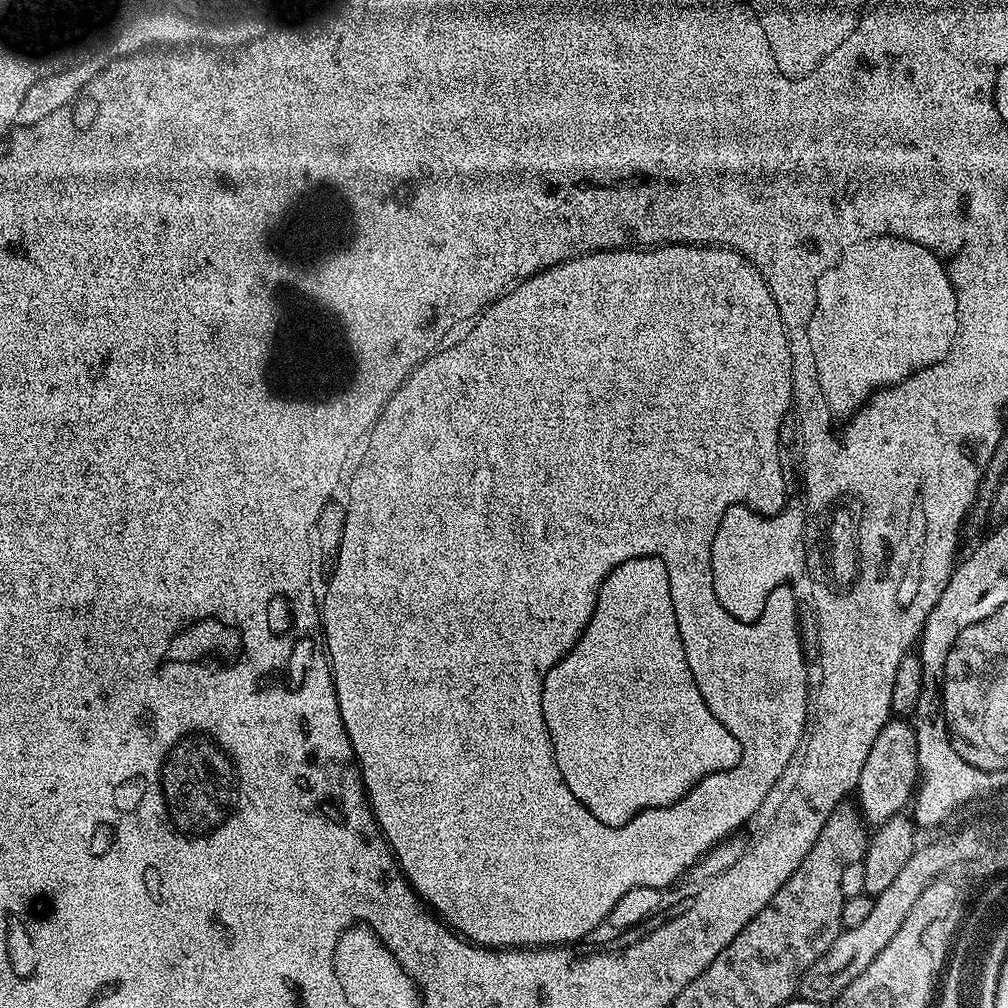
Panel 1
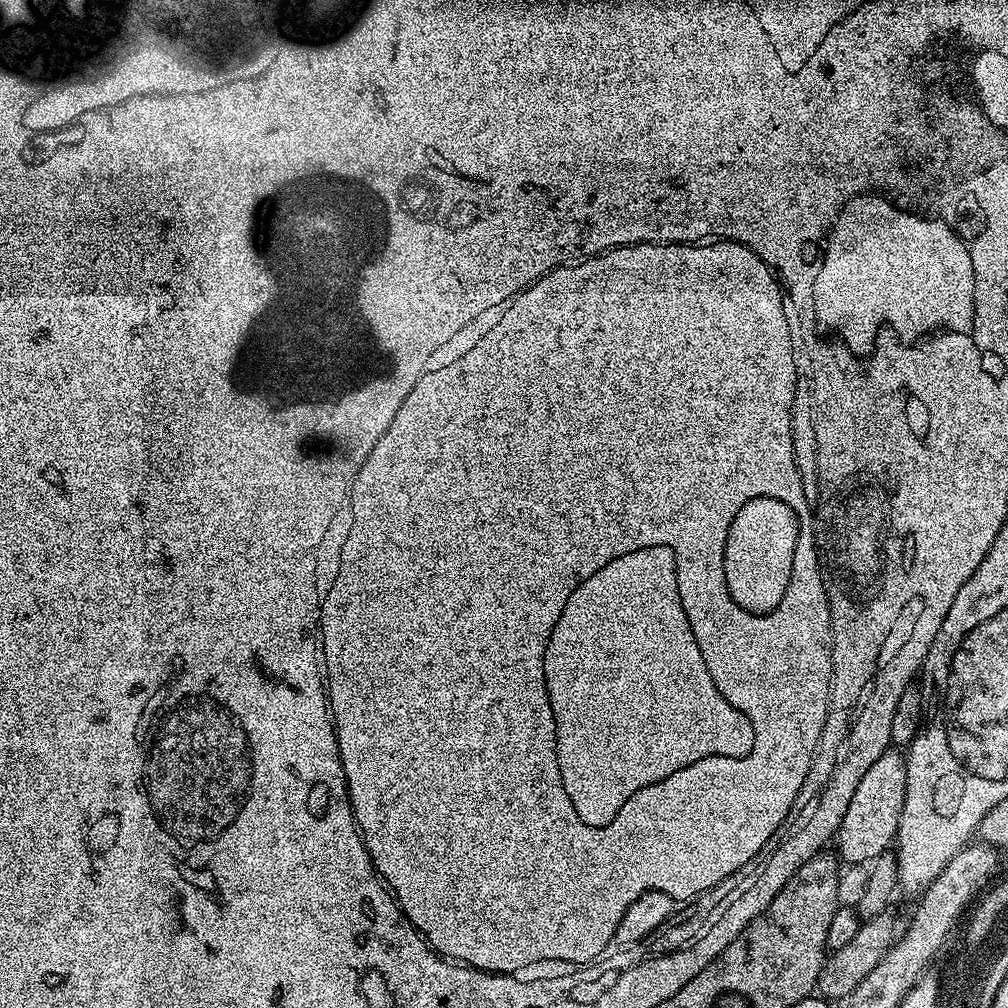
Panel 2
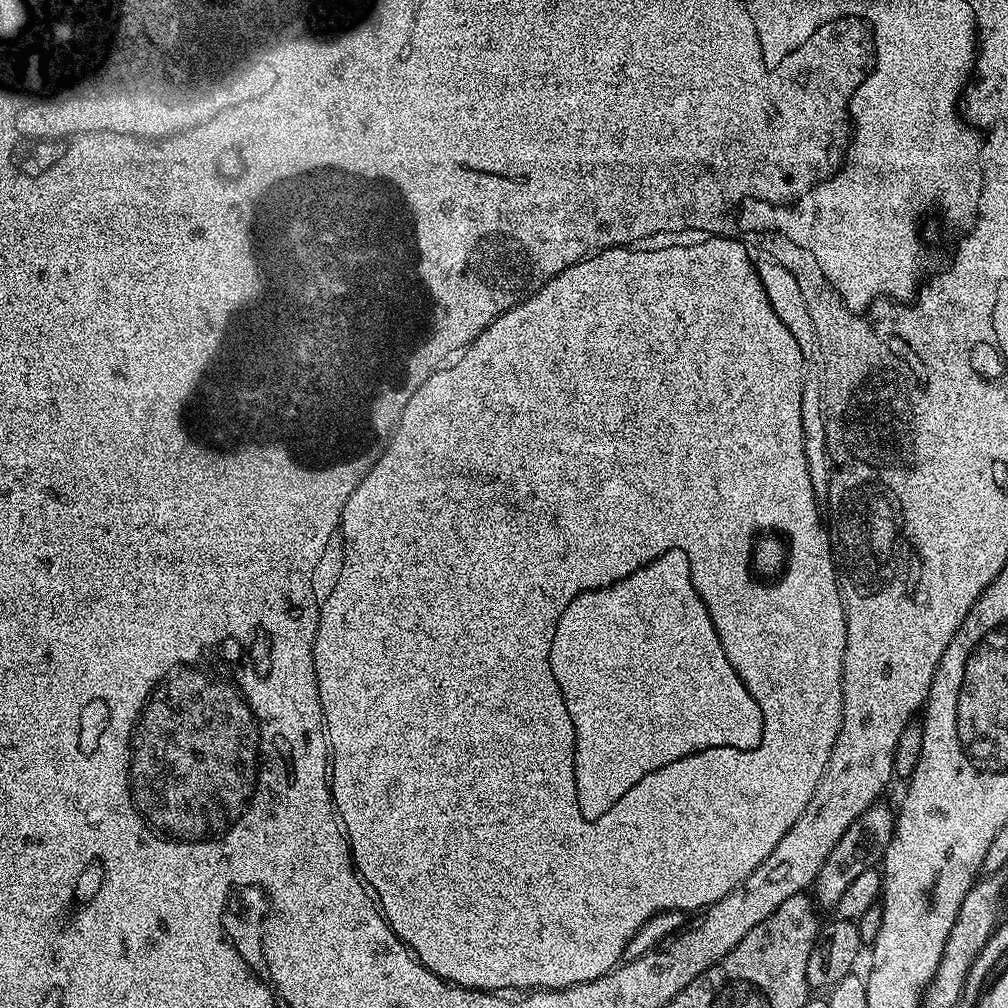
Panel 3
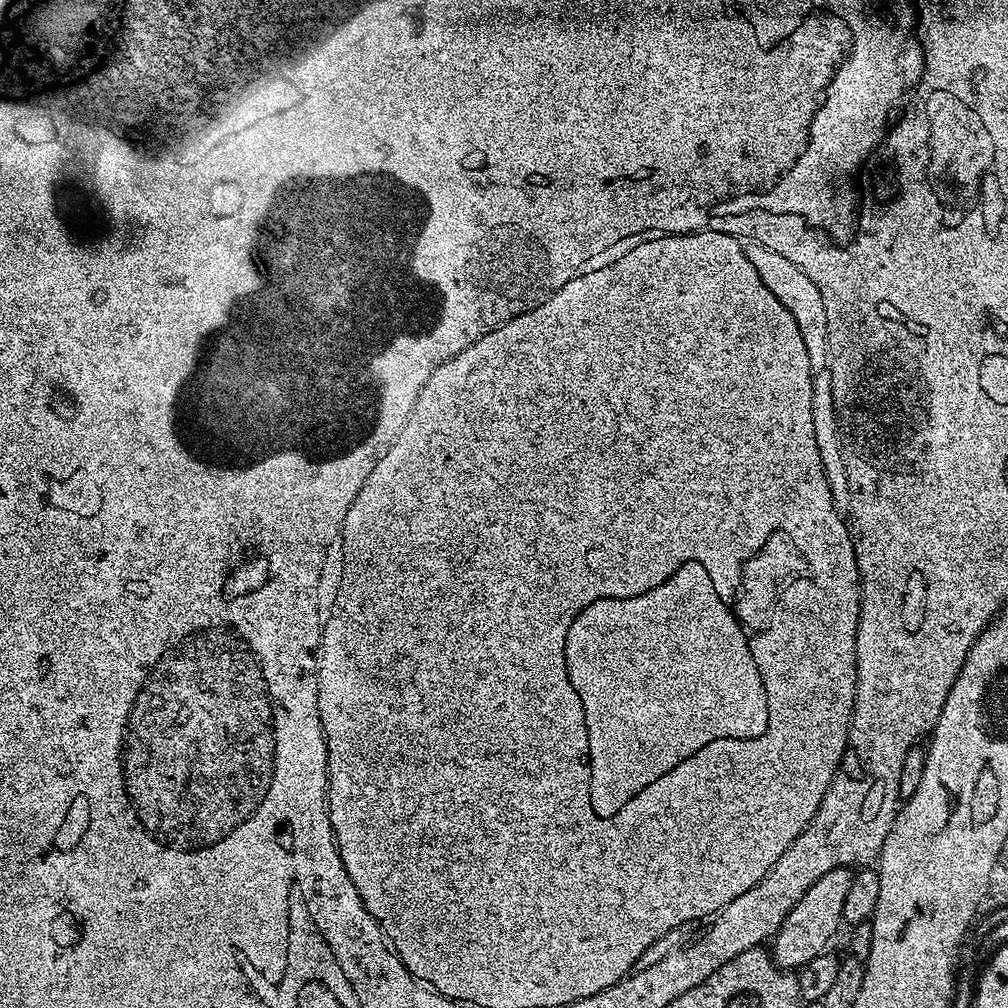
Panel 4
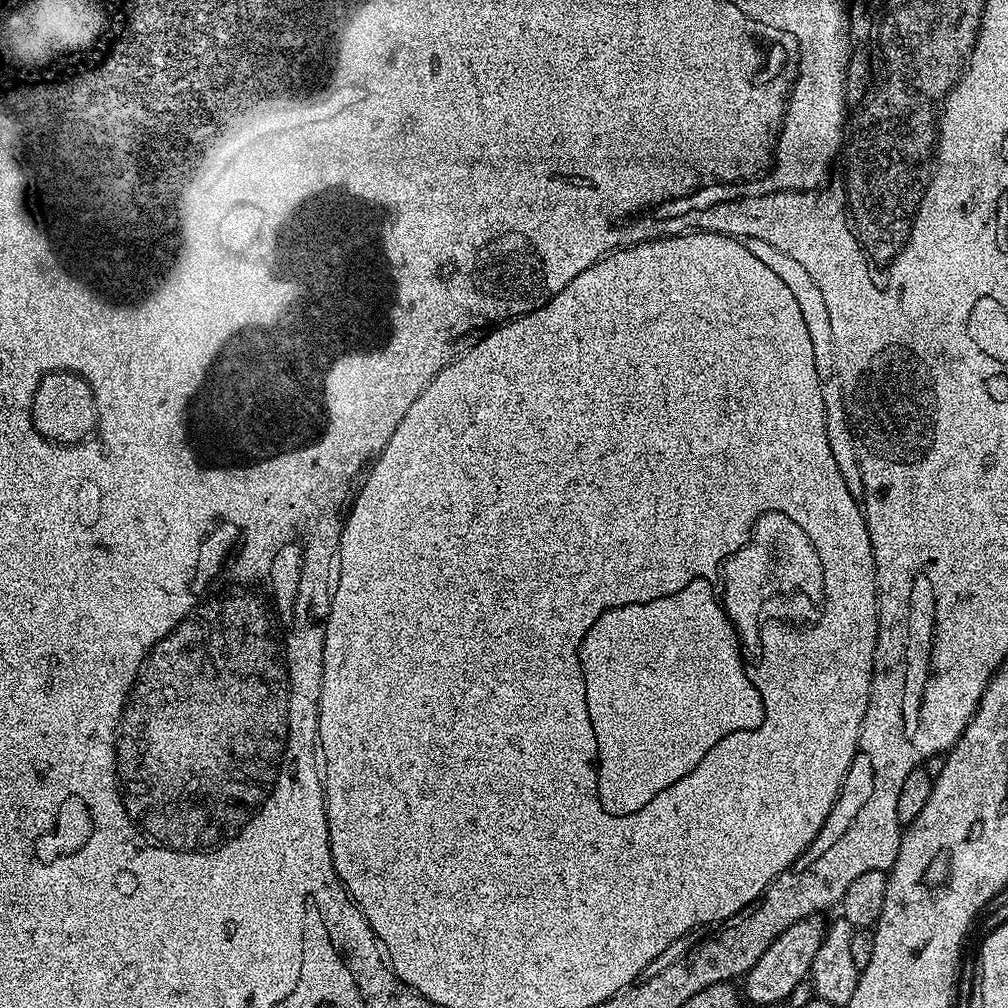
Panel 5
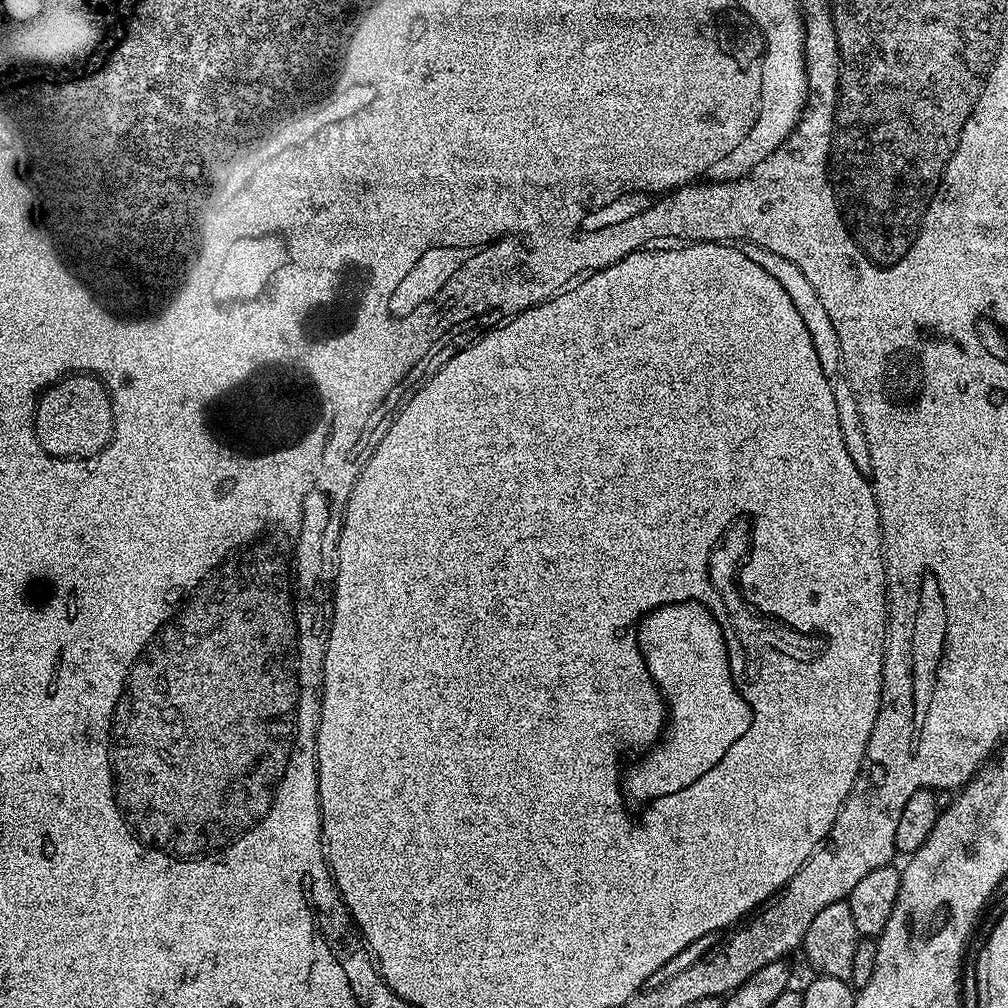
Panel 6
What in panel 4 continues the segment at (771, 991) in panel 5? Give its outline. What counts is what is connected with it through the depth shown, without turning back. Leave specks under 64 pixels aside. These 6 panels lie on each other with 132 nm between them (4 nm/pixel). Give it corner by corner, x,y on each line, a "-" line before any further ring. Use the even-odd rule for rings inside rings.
852,868
830,870
822,874
822,878
818,878
818,882
814,882
814,886
810,886
810,890
806,890
806,894
798,898
798,902
794,902
794,910
786,914
786,922
782,922
770,944
772,960
777,966
799,970
806,962
810,962
810,958
818,958
818,954
826,951
831,945
828,943
835,938
836,931
844,924
842,905
846,902
853,875

